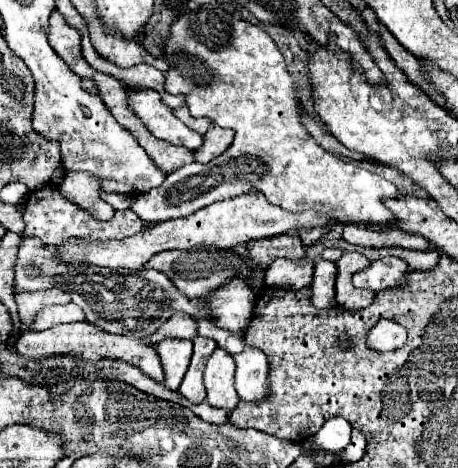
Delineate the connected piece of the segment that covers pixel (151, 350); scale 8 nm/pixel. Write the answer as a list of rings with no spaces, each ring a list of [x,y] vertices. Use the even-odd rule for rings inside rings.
[[[46,320],[46,328],[48,330],[22,332],[18,342],[16,342],[16,352],[20,352],[26,358],[32,358],[36,362],[46,360],[50,356],[70,356],[70,358],[84,360],[84,362],[90,362],[90,364],[94,364],[94,362],[98,362],[102,358],[114,358],[114,360],[124,360],[124,362],[128,362],[132,366],[138,366],[148,378],[152,378],[156,382],[164,380],[162,364],[160,364],[160,358],[158,358],[156,348],[152,344],[144,344],[142,340],[128,338],[128,336],[106,334],[104,330],[100,330],[98,326],[90,326],[88,322],[58,324],[58,326],[56,324],[58,324],[58,320]]]

